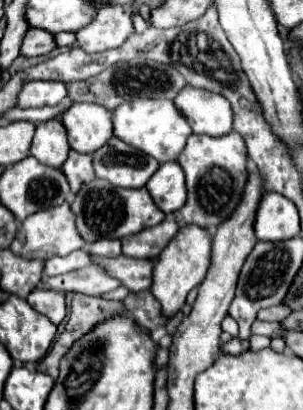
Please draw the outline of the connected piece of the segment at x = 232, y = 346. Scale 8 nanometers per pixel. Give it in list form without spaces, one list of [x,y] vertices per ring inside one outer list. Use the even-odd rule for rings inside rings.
[[[234,337],[230,343],[222,345],[222,353],[230,353],[230,355],[238,355],[242,351],[246,351],[250,347],[250,341],[248,339],[238,339]]]

